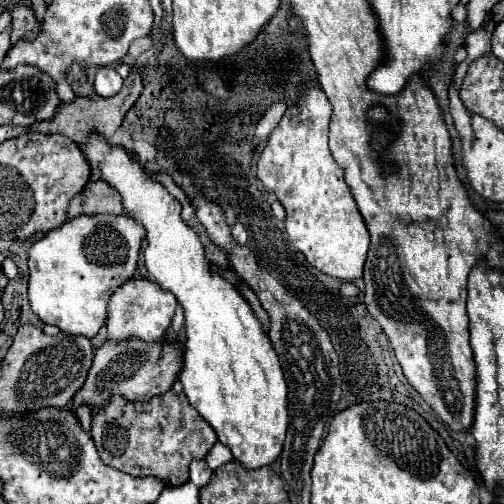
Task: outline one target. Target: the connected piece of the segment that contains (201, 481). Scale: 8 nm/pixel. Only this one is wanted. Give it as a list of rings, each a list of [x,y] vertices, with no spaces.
[[[193,461],[193,465],[191,465],[191,477],[189,477],[189,479],[191,479],[199,489],[209,483],[211,475],[213,475],[213,471],[207,467],[205,461]]]

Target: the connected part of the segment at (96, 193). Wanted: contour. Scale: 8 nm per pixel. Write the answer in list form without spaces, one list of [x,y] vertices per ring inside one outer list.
[[[89,181],[85,185],[83,193],[83,213],[93,215],[93,213],[113,213],[121,215],[121,197],[119,193],[105,181]]]

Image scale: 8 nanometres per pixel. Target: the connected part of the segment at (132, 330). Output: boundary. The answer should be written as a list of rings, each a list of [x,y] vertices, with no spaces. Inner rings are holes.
[[[129,279],[123,285],[115,289],[115,293],[109,297],[107,305],[107,333],[109,341],[129,341],[133,337],[145,339],[145,343],[157,343],[163,339],[165,331],[171,327],[173,315],[177,309],[177,299],[173,293],[163,291],[155,281],[151,279]]]

